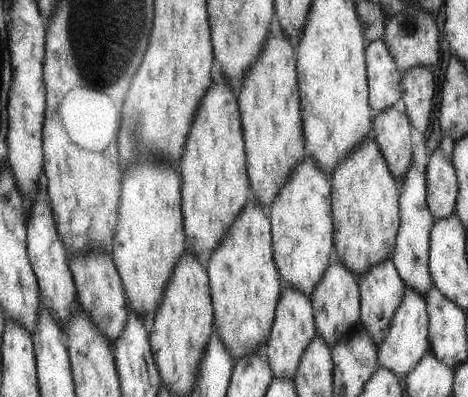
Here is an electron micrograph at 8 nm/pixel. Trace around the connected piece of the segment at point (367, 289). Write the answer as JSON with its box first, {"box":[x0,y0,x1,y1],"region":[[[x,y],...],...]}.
{"box":[357,259,404,344],"region":[[[392,259],[382,260],[380,264],[374,264],[372,268],[368,268],[368,272],[364,272],[364,276],[357,276],[357,287],[359,290],[359,323],[372,338],[372,342],[378,344],[384,340],[386,336],[386,328],[404,296],[404,285],[398,271],[392,264]]]}

